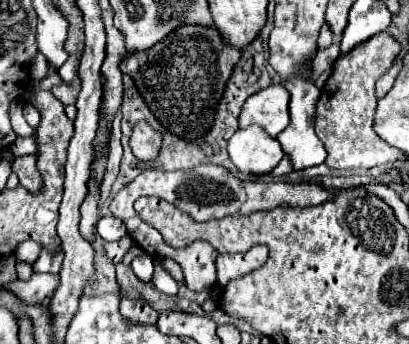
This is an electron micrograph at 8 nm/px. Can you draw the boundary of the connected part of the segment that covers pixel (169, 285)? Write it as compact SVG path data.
M154 257L156 271L154 271L152 283L154 283L154 287L156 287L158 291L162 291L162 293L166 293L166 295L176 295L176 293L178 293L178 283L176 283L176 281L170 277L170 273L160 265L160 261L162 261L162 259Z

